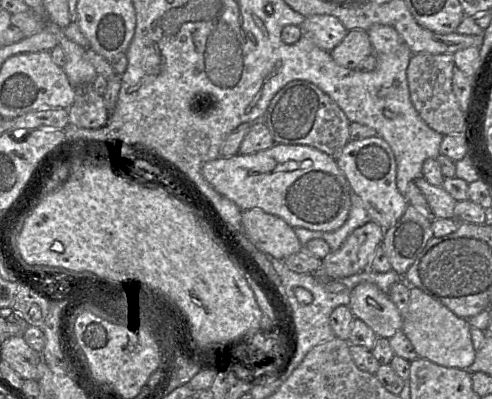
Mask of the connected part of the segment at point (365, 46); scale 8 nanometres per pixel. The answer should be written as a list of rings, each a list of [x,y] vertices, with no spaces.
[[[360,29],[348,31],[344,39],[330,51],[333,60],[347,69],[355,69],[362,60],[372,53],[367,31]]]

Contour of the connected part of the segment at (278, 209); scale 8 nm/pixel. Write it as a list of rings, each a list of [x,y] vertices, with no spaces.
[[[275,143],[271,148],[252,154],[236,154],[208,161],[202,174],[211,186],[233,201],[240,209],[260,208],[276,215],[291,227],[330,232],[340,228],[347,220],[351,208],[351,188],[337,162],[328,154],[308,145]]]

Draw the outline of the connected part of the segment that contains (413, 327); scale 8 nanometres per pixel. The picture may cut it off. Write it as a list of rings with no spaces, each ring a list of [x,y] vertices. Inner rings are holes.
[[[410,287],[409,308],[404,316],[402,331],[410,340],[418,357],[444,367],[466,369],[475,359],[471,326],[468,319],[455,315],[445,305],[417,287]]]

